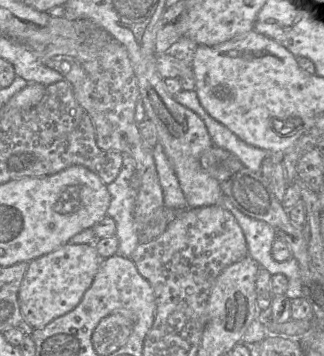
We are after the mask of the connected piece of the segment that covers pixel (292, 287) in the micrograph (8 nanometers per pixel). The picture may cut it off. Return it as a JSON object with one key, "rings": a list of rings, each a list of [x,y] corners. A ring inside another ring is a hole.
{"rings":[[[223,195],[220,204],[235,218],[244,234],[248,256],[254,259],[271,275],[282,274],[288,280],[286,297],[295,299],[302,297],[301,279],[297,261],[291,257],[287,261],[277,262],[272,258],[271,249],[277,238],[273,228],[264,221],[246,216]]]}

